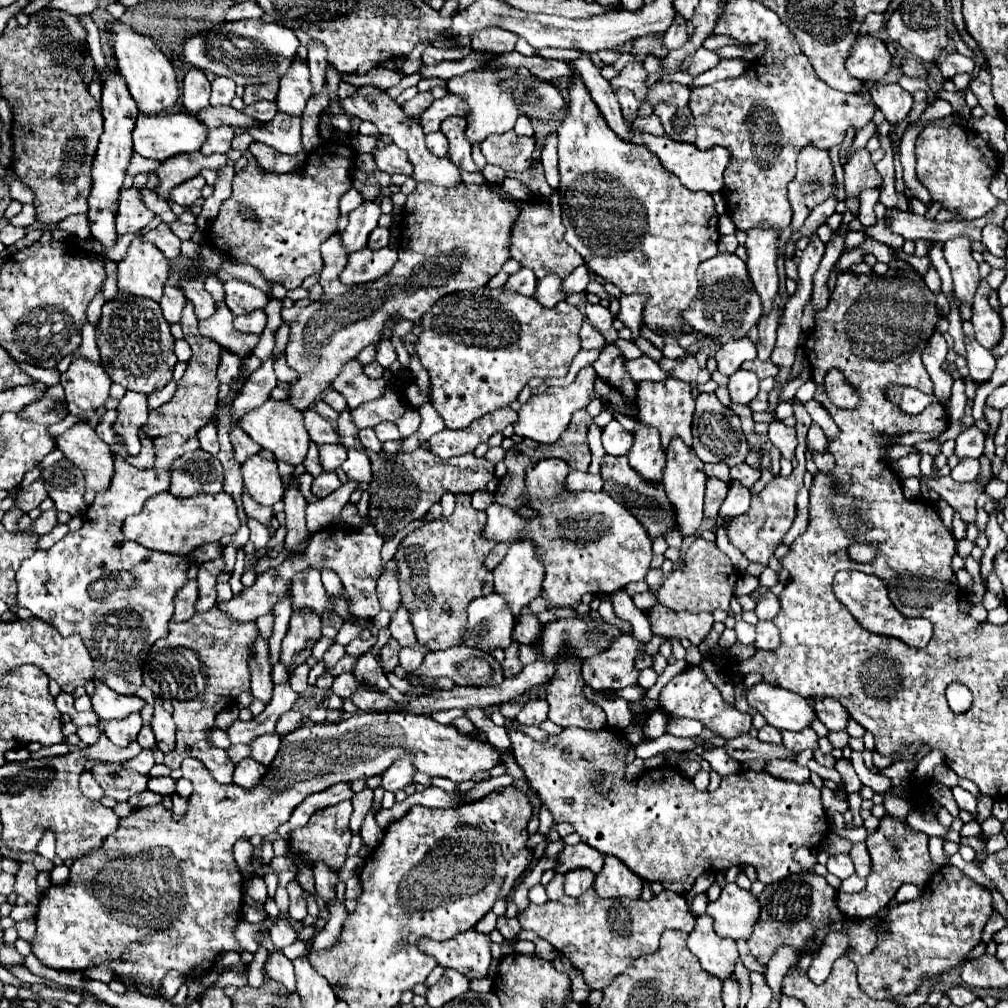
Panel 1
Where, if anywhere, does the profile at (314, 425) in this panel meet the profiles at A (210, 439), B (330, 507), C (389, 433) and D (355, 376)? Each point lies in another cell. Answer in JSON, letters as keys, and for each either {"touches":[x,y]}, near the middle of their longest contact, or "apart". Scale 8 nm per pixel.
{"A":"apart","B":"apart","C":"apart","D":"apart"}

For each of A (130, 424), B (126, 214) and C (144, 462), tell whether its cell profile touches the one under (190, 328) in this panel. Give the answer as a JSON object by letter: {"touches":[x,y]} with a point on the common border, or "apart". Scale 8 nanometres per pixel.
{"A":{"touches":[146,421]},"B":"apart","C":{"touches":[146,435]}}

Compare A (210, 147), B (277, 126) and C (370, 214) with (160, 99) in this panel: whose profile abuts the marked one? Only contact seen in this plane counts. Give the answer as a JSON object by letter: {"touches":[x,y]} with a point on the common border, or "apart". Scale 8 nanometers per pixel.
{"A":"apart","B":"apart","C":"apart"}

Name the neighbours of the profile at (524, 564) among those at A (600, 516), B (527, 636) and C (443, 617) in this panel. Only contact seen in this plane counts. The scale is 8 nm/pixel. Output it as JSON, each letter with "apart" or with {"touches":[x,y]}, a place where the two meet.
{"A":{"touches":[538,556]},"B":{"touches":[520,610]},"C":{"touches":[493,581]}}

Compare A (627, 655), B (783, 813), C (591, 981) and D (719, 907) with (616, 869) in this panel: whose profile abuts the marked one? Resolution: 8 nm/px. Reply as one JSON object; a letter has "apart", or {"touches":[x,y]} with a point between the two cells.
{"A":"apart","B":{"touches":[626,865]},"C":{"touches":[614,897]},"D":"apart"}

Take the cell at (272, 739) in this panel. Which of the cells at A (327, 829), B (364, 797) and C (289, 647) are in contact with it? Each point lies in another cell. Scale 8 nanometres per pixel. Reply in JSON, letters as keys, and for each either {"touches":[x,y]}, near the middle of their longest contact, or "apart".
{"A":"apart","B":"apart","C":"apart"}

